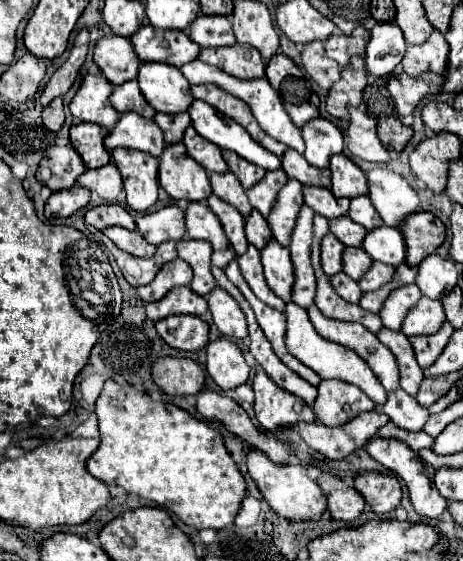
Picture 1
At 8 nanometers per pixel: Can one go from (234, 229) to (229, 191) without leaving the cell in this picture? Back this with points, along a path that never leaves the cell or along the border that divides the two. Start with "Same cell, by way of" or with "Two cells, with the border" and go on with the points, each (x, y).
Two cells, with the border (213, 194), (220, 197), (220, 199), (226, 201), (226, 203), (230, 203), (230, 205), (233, 205), (245, 218)

